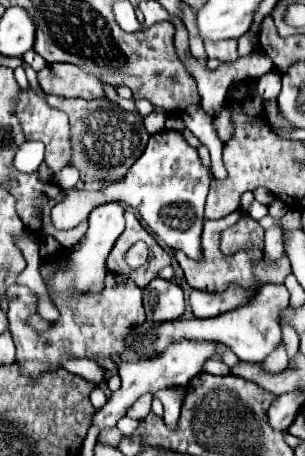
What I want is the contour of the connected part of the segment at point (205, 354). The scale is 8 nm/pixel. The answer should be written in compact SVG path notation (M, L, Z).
M178 339L176 343L170 343L162 353L150 359L136 359L136 361L120 361L118 365L118 375L122 379L122 387L112 393L108 403L96 411L92 423L98 425L100 429L104 427L114 427L118 419L126 415L130 405L144 393L156 393L160 389L172 387L172 385L186 385L194 375L198 375L204 367L204 363L218 353L218 343L216 341L192 341L192 339Z

